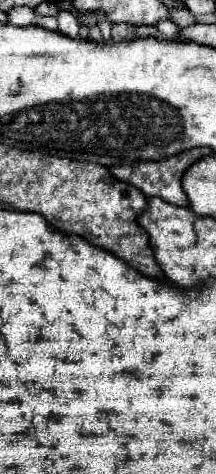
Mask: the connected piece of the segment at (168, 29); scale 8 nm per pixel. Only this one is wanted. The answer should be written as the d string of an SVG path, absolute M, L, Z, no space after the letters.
M168 19L158 21L158 23L156 23L156 29L158 29L158 37L162 37L162 39L174 39L174 37L178 35L178 31L180 31L180 27L174 25L174 23L168 21Z

